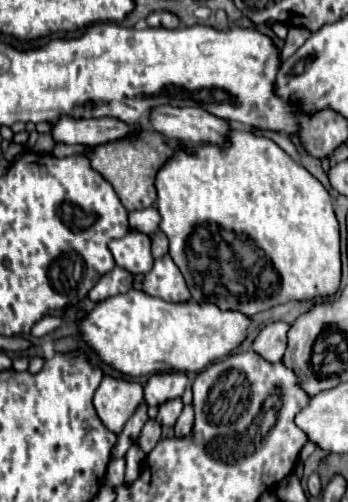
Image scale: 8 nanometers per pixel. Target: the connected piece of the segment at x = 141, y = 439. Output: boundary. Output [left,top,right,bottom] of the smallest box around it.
[134,420,162,452]

